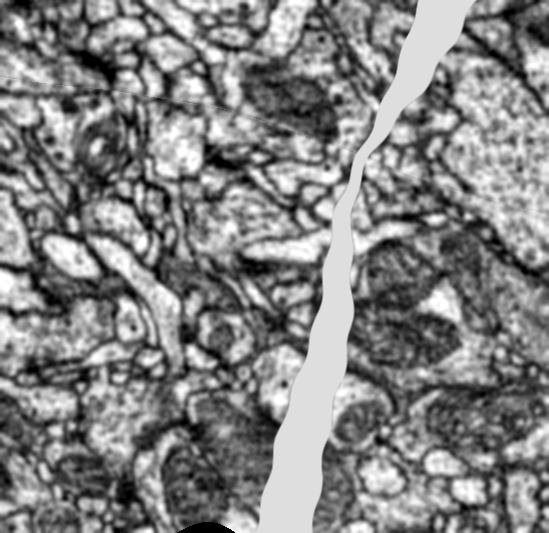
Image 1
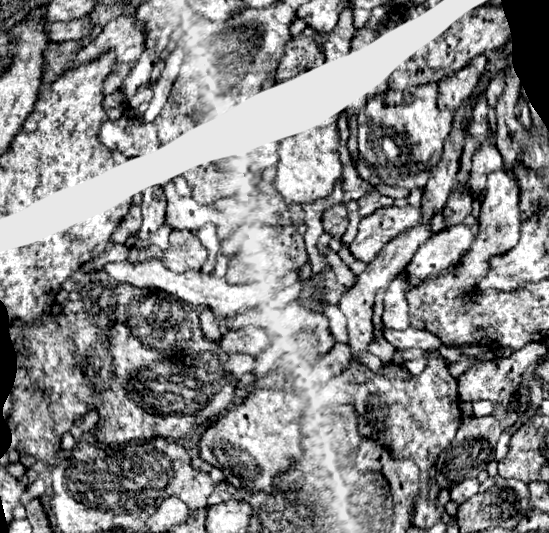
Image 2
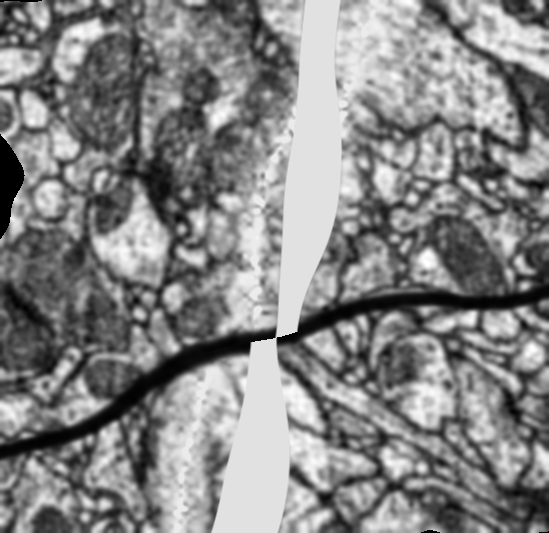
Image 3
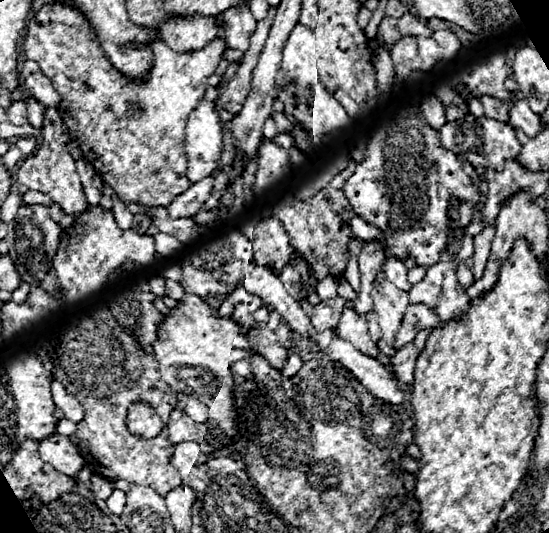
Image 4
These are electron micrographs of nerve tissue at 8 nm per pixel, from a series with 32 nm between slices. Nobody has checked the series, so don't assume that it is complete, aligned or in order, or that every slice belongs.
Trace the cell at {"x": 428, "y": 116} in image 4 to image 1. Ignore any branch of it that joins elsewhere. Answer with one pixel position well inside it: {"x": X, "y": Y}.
{"x": 233, "y": 38}

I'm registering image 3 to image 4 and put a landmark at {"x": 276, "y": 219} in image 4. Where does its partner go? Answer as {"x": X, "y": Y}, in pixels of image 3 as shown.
{"x": 337, "y": 297}

